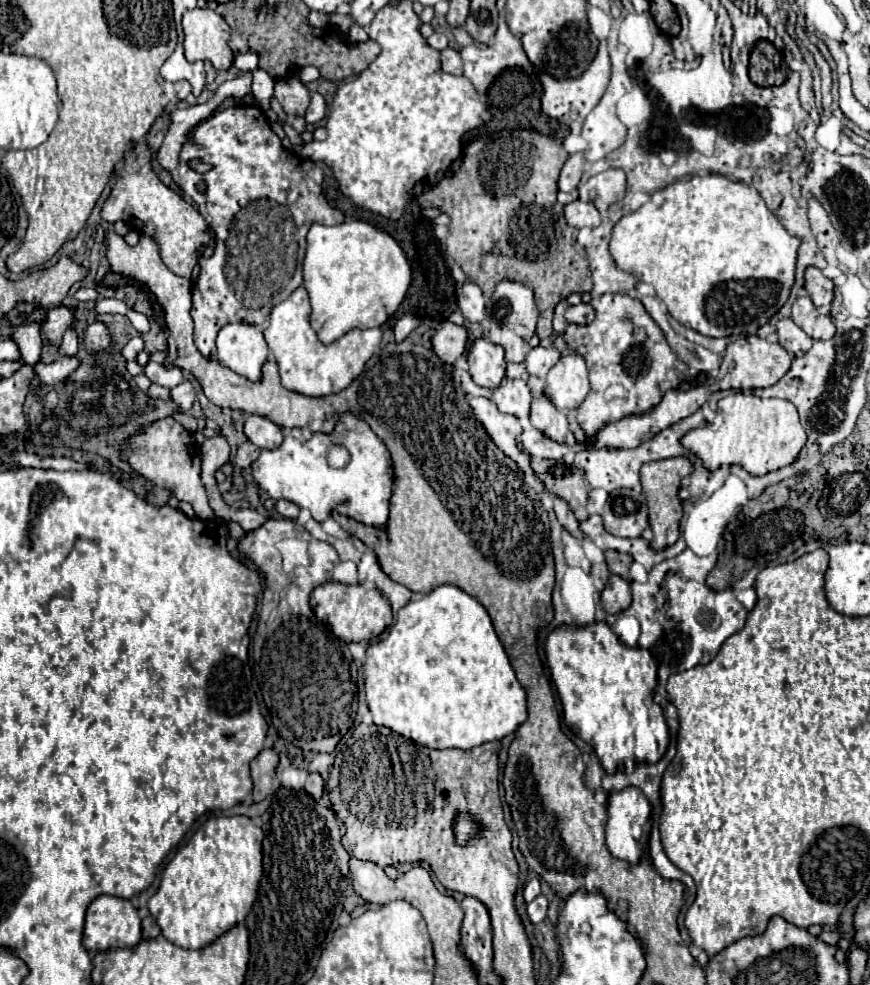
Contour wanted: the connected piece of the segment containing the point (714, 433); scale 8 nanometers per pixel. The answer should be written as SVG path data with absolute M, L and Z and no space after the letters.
M734 392L718 400L716 418L710 424L688 430L680 442L686 450L698 454L702 466L710 472L720 466L740 466L752 476L764 476L792 464L798 458L806 444L806 432L792 402Z

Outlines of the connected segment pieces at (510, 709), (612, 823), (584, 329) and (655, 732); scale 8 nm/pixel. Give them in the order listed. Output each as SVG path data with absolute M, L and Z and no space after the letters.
M444 584L434 588L432 592L424 594L420 600L410 600L400 612L398 612L398 620L394 626L390 626L388 636L378 642L378 644L370 644L368 646L368 666L364 662L364 678L366 678L366 700L370 706L370 712L374 716L374 724L376 726L388 726L390 730L402 734L408 740L414 740L420 746L426 748L460 748L460 750L470 750L474 746L480 746L484 742L492 742L492 740L502 740L504 736L512 734L524 720L526 720L526 692L520 686L520 682L516 680L516 674L510 666L510 660L504 652L504 646L500 644L492 620L488 616L488 612L484 610L484 606L472 598L470 594L466 594L464 590L460 590L458 586L452 584Z
M626 788L622 792L616 792L608 798L608 824L606 824L606 846L612 852L612 856L626 860L630 864L640 862L644 848L646 848L646 838L644 838L644 824L648 822L650 816L650 804L646 796L638 788Z
M604 294L590 302L596 318L588 326L568 324L564 342L578 352L590 370L590 392L578 408L578 424L594 436L606 424L626 416L642 416L652 410L660 398L688 378L688 366L668 346L658 324L648 316L644 304L628 294Z
M594 622L584 628L560 626L554 630L546 640L546 658L562 702L566 726L594 748L598 762L608 774L616 774L620 766L630 760L636 764L656 764L664 756L670 744L670 734L662 706L654 702L652 692L656 688L658 666L648 650L624 646L606 622Z

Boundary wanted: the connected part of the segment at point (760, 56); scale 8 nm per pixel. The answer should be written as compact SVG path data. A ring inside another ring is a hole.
M768 40L756 42L750 52L750 78L758 86L774 86L786 80L786 62Z

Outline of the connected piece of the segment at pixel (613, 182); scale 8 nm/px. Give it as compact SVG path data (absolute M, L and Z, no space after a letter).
M610 168L610 170L604 170L596 176L592 176L586 182L586 186L588 186L588 190L598 192L598 196L592 198L592 202L600 212L606 212L610 204L620 202L624 198L624 194L626 194L626 174L620 168Z

